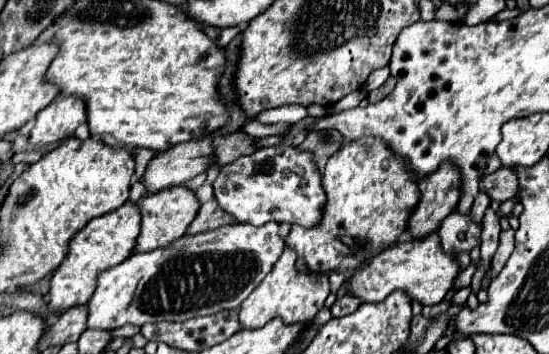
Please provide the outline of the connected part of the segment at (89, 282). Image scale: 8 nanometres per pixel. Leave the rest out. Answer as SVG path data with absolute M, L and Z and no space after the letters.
M126 203L102 217L96 217L88 223L88 227L84 227L82 231L78 231L74 235L74 239L70 241L70 251L66 255L66 259L62 261L62 265L56 269L52 281L50 281L50 309L60 309L66 311L70 307L76 305L84 305L90 301L94 289L96 289L96 281L98 275L118 263L122 263L124 259L130 257L130 253L136 247L136 239L140 235L140 209L134 203Z

